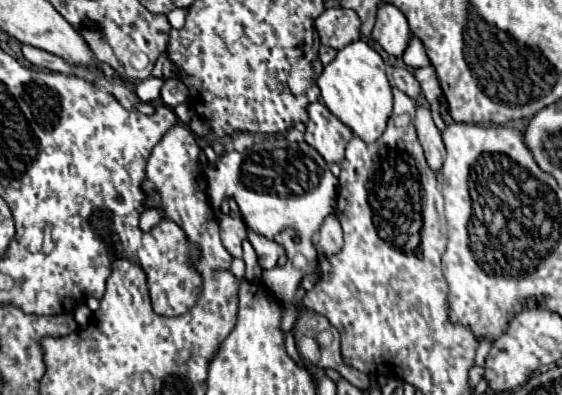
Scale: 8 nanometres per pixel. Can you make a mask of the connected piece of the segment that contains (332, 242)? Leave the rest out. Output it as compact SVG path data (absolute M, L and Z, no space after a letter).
M330 214L322 222L314 242L316 242L316 250L320 256L332 256L332 254L340 252L344 238L342 238L342 226L334 214Z

